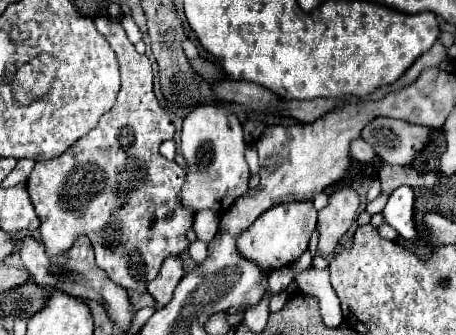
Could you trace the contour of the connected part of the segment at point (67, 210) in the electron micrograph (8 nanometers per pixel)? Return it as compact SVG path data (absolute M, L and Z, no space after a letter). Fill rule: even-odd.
M97 17L95 25L117 55L121 89L117 93L115 105L85 137L73 143L61 157L35 163L35 169L27 179L27 191L35 213L41 219L41 241L51 257L69 251L77 237L87 235L95 251L95 263L107 271L109 279L113 279L119 287L127 291L135 289L139 293L145 293L147 283L157 277L163 261L167 257L179 257L189 247L187 229L193 225L195 215L179 203L179 191L185 183L185 171L175 161L169 161L159 153L159 145L167 139L173 139L175 125L167 111L161 109L153 93L151 61L147 59L147 55L139 55L135 51L135 45L127 39L119 21Z

